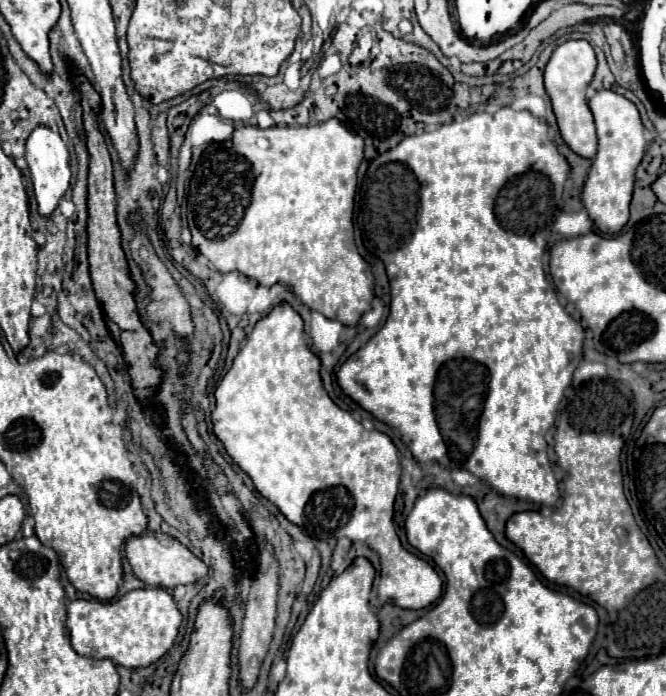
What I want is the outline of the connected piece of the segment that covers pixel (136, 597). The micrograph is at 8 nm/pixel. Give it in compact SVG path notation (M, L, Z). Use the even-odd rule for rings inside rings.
M140 588L124 594L120 600L74 600L68 604L66 628L72 646L80 656L108 658L124 668L146 668L162 658L174 644L182 614L172 598L162 588Z

